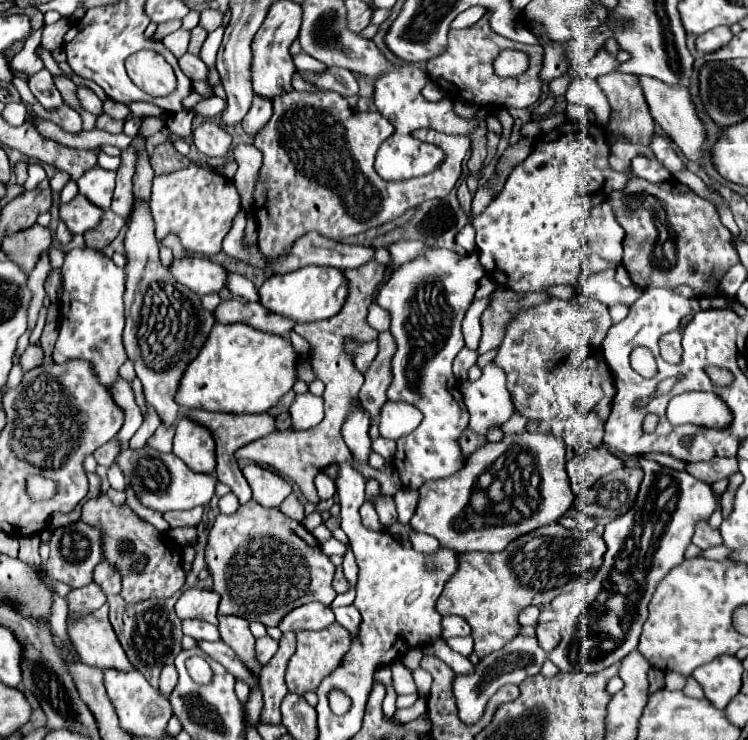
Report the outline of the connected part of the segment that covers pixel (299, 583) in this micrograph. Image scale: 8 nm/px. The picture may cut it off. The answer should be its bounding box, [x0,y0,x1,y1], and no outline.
[205,500,337,626]

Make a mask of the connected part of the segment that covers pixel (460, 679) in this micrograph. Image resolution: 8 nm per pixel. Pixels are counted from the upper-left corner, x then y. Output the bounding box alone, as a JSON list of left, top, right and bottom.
[453,634,547,724]

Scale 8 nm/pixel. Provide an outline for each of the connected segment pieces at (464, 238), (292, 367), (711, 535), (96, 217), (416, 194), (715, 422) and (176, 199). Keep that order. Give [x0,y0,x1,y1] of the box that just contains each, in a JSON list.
[[457,224,477,254],[177,324,297,414],[693,522,721,550],[59,194,103,234],[253,92,469,260],[667,392,731,428],[151,162,241,256]]

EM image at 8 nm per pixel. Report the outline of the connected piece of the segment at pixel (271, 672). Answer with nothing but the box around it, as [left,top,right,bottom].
[261,632,295,724]

